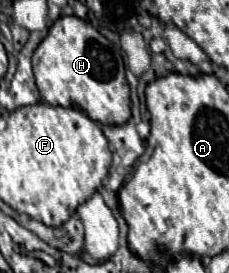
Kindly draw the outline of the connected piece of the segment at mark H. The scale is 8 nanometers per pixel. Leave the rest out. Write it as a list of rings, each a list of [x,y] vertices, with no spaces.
[[[78,17],[58,19],[50,27],[46,39],[34,51],[32,65],[34,65],[34,77],[36,77],[36,85],[40,89],[40,95],[48,105],[78,107],[82,113],[86,113],[90,119],[94,119],[100,125],[124,125],[130,119],[130,89],[128,89],[128,83],[124,77],[122,55],[118,53],[114,43],[110,43],[106,37],[102,37],[90,23],[86,23]]]

